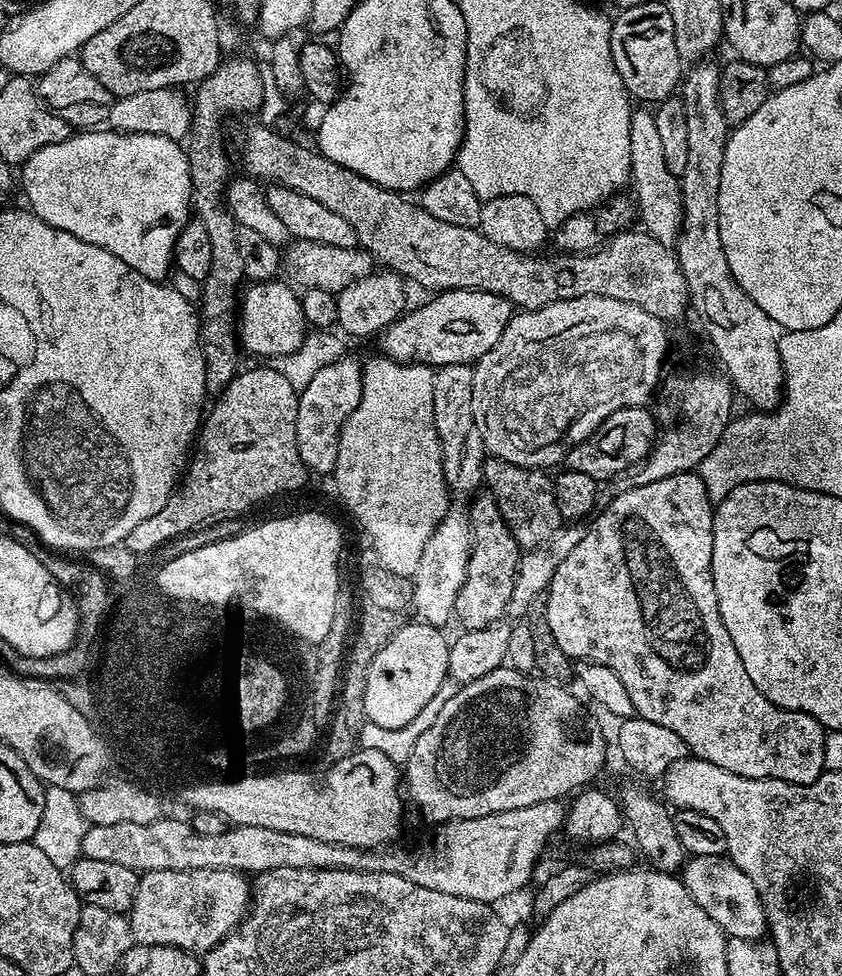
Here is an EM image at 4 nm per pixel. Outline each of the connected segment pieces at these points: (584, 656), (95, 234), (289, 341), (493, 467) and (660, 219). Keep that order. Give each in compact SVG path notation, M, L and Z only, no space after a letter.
M695 471L679 472L670 478L662 478L662 482L650 482L646 486L638 486L634 490L626 490L626 494L618 494L599 513L600 517L591 525L587 525L582 542L562 558L562 566L554 570L554 578L548 583L546 599L548 601L548 621L550 634L554 634L554 642L562 646L562 654L566 654L573 662L591 662L601 664L614 674L618 674L622 686L626 686L626 694L630 694L630 702L636 707L635 715L643 720L658 722L658 726L666 726L666 730L674 730L682 742L686 742L689 753L697 760L714 762L714 766L722 766L722 770L730 770L730 774L738 774L746 778L759 780L781 780L791 784L813 784L823 774L825 728L810 714L802 714L794 710L786 710L774 706L754 682L750 682L750 674L746 674L746 666L742 666L742 658L738 658L738 650L734 650L734 642L730 642L730 630L722 622L722 614L718 610L718 594L714 590L712 577L712 547L714 546L714 501L709 498L702 478Z
M80 130L66 142L54 142L54 146L42 146L27 160L18 180L24 183L24 196L28 199L27 207L50 226L58 230L66 230L66 234L74 234L74 238L82 238L82 242L90 242L90 246L102 246L102 250L110 250L114 258L122 258L126 266L130 266L138 274L157 282L163 281L173 271L174 257L178 234L186 227L190 219L192 204L192 171L188 165L188 153L177 141L162 134L146 134L145 132L117 132L115 130Z
M280 278L261 280L249 283L243 289L238 300L238 340L245 353L283 358L303 346L305 335L306 325L300 298L291 283Z
M488 456L484 462L483 483L492 491L491 499L500 512L504 527L515 538L521 549L527 550L544 544L562 526L558 506L554 502L552 480L547 471L523 468L497 456Z
M640 106L633 111L630 118L630 184L636 187L635 205L638 207L638 220L641 220L643 231L648 232L655 240L675 245L680 234L680 224L684 220L682 190L680 177L675 176L666 166L666 153L662 151L662 141L654 123L655 111Z

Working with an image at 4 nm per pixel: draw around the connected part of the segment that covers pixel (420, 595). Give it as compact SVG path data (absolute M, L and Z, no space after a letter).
M449 507L440 523L432 529L426 542L422 546L422 558L418 558L416 573L411 576L412 603L411 611L415 619L421 624L434 624L444 626L449 619L453 619L456 610L458 590L466 578L468 565L468 551L472 548L474 534L468 530L470 520L456 509Z

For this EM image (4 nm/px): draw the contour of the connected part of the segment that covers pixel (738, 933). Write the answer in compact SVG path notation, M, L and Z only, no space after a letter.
M727 855L688 856L684 861L682 879L694 902L718 922L725 936L734 940L760 940L768 932L768 915L754 882L750 882L750 878L746 878Z

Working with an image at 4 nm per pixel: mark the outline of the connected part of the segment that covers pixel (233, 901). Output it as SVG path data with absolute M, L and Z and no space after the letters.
M154 870L141 875L134 902L127 913L132 938L137 944L178 946L187 952L203 954L237 931L250 907L250 880L243 872L234 870Z

